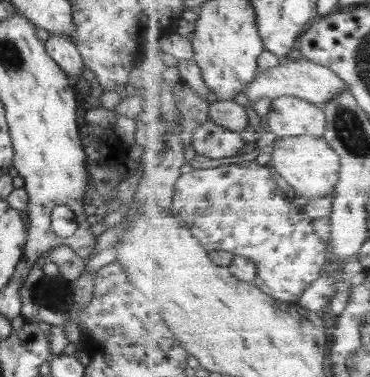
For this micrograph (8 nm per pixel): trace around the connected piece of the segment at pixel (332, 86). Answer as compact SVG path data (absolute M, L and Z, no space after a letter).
M301 57L299 60L282 61L276 67L265 70L259 68L256 80L250 84L250 89L246 89L246 95L254 104L262 97L270 98L272 101L278 97L293 96L319 106L334 101L334 97L348 90L347 83L333 69Z

